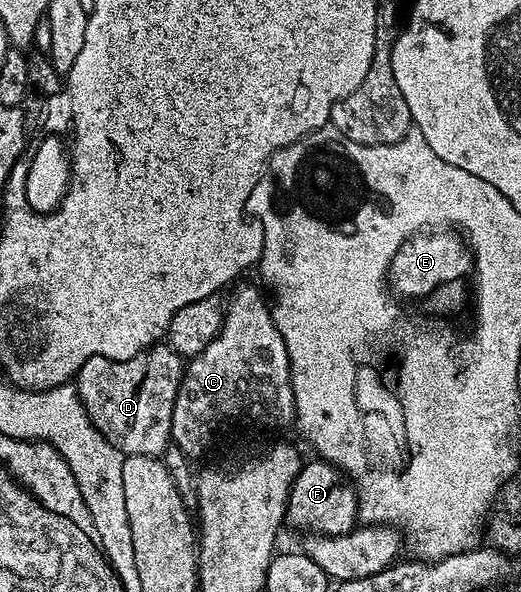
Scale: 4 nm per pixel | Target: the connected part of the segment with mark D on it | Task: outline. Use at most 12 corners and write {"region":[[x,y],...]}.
{"region":[[183,356],[91,357],[77,396],[122,455],[164,456]]}

